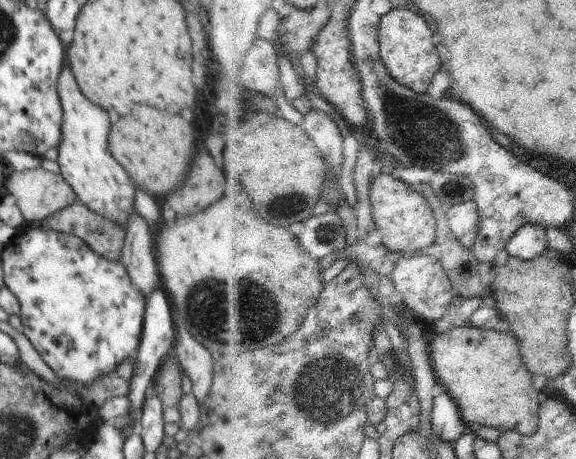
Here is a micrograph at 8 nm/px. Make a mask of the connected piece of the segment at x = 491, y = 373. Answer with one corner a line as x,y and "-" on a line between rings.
466,325
438,334
431,343
432,360
439,384
445,386
461,408
463,417
468,425
489,426
519,431
521,435
529,437
535,435
540,428
542,404
541,393
535,387
533,373
527,369
523,359
522,344
513,331
503,332
473,325

